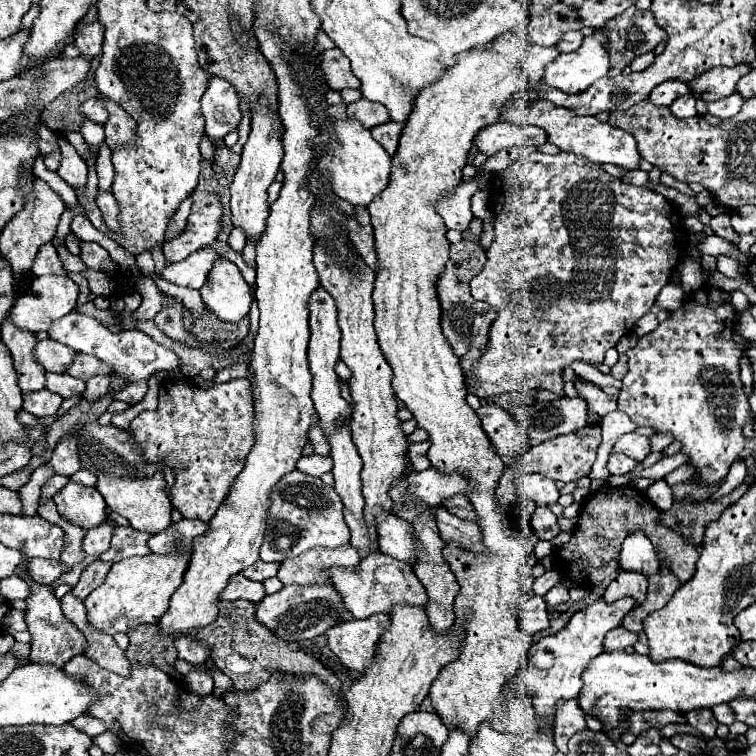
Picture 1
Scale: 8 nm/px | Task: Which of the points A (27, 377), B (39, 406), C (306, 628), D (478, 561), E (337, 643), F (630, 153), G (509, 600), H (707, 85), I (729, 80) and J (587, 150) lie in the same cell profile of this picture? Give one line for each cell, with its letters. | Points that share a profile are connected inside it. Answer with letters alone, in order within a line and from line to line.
A
B
C
D G
E
F J
H I

